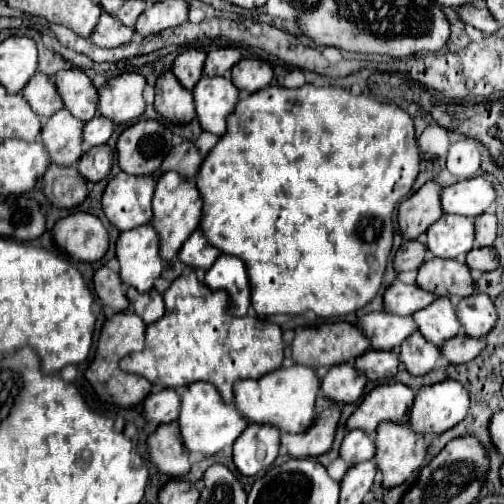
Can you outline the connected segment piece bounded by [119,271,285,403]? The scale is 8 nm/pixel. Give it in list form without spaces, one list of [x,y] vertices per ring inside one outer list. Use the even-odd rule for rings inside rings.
[[[195,273],[177,277],[163,295],[165,315],[147,325],[143,353],[127,355],[119,365],[127,373],[151,379],[157,389],[185,387],[195,381],[213,383],[225,403],[233,403],[233,383],[239,379],[259,379],[281,367],[285,345],[279,325],[259,317],[235,317],[229,313],[229,295],[211,291],[197,281]]]

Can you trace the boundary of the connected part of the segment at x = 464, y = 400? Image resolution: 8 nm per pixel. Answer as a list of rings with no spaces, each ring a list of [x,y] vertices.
[[[455,379],[429,385],[415,397],[409,425],[417,433],[441,435],[465,419],[469,403],[469,391]]]

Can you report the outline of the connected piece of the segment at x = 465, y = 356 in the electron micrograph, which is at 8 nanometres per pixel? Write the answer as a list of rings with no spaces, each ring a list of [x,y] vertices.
[[[457,335],[447,343],[443,343],[441,351],[443,351],[443,357],[451,363],[467,363],[475,359],[479,351],[483,351],[483,345],[485,345],[485,339],[471,339],[469,335]]]

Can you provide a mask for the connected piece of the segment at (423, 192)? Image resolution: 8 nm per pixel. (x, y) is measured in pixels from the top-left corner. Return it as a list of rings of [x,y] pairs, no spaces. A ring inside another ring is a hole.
[[[437,181],[425,183],[417,193],[405,199],[399,207],[399,227],[403,239],[417,239],[427,231],[435,219],[443,215],[441,209],[441,185]]]

